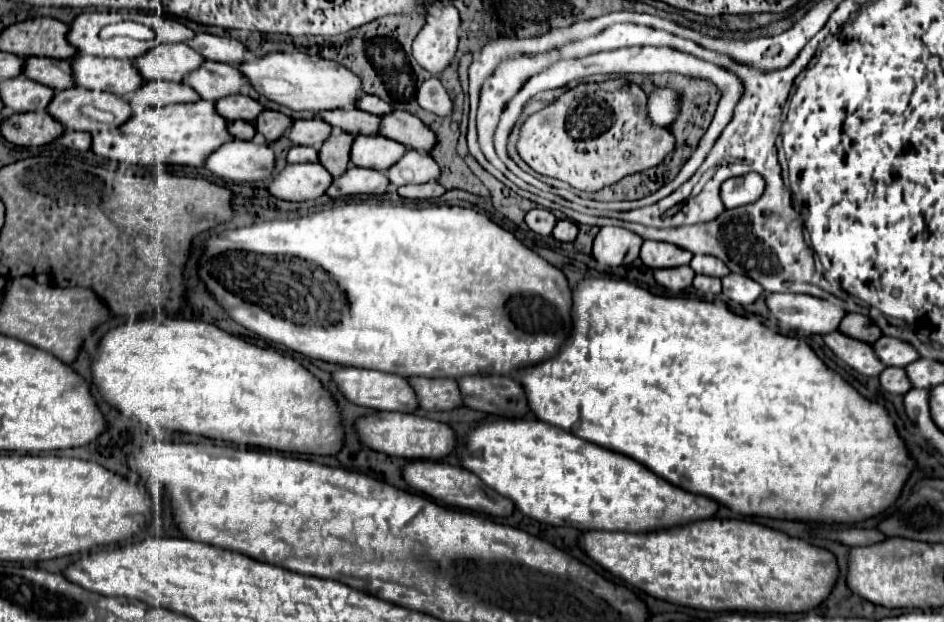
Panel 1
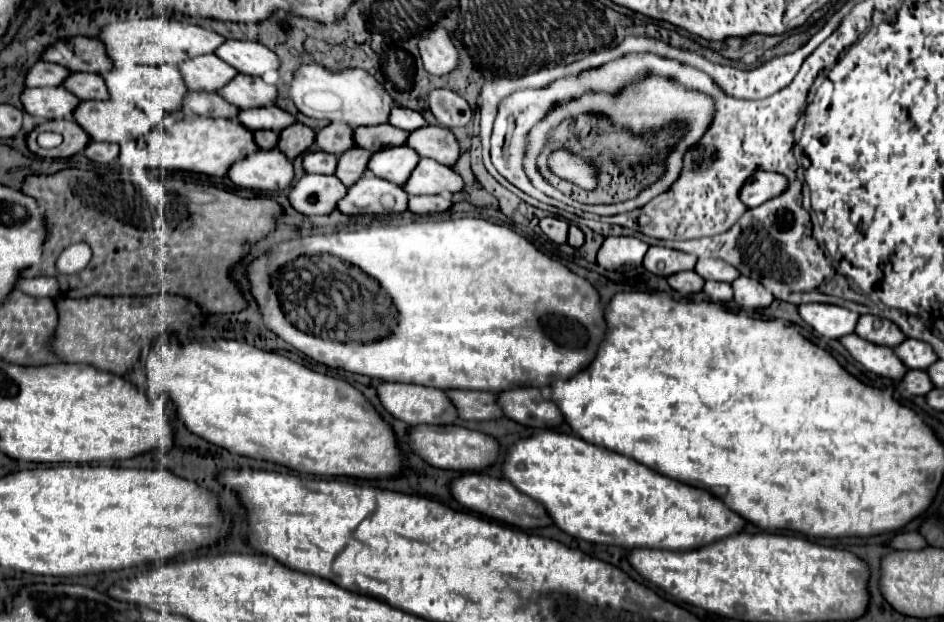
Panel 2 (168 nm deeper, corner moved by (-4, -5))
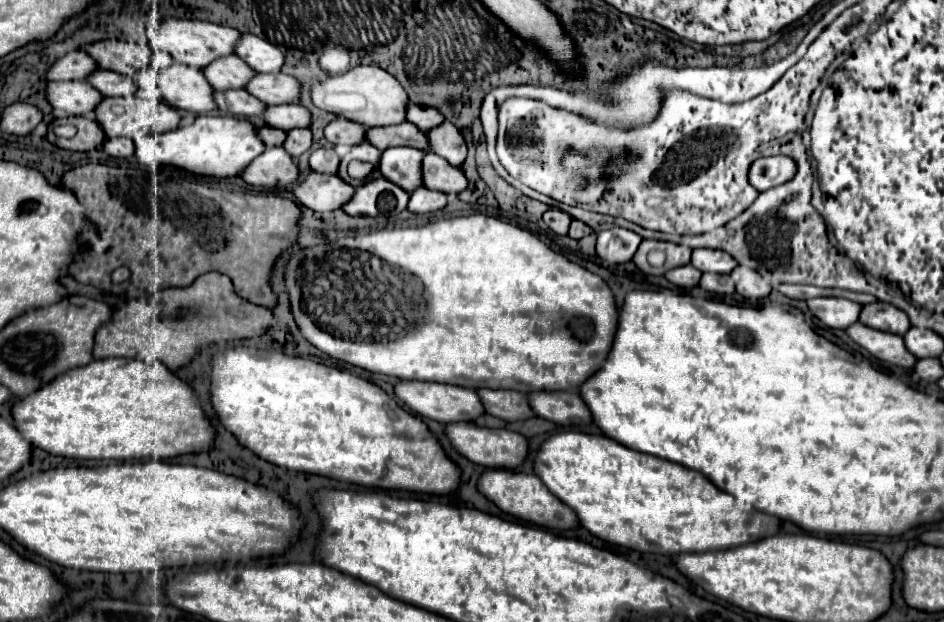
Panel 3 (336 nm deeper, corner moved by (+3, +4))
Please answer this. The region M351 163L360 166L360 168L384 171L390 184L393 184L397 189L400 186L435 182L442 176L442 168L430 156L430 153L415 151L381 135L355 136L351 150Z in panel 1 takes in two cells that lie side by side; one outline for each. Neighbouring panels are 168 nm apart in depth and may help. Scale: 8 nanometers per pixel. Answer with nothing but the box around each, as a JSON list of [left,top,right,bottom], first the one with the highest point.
[[351,135,408,171],[384,148,442,189]]

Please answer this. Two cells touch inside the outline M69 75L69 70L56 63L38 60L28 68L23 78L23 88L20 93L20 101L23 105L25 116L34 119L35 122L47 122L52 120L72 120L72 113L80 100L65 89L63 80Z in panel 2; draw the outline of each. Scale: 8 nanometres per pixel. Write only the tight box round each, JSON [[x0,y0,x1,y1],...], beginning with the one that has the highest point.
[[23,60,69,87],[20,86,80,122]]

